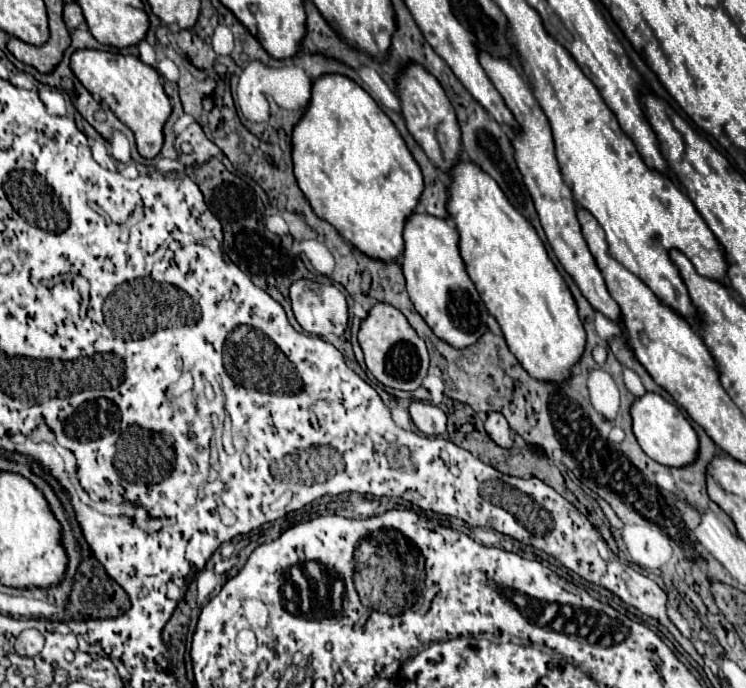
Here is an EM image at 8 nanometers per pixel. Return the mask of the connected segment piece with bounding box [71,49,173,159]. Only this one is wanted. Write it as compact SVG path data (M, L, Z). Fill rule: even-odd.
M79 49L71 57L71 69L83 83L83 87L93 97L99 97L103 103L107 103L115 117L133 131L141 157L153 159L155 155L159 155L163 147L163 127L171 117L173 105L163 91L159 73L153 67L145 65L141 59L133 55Z

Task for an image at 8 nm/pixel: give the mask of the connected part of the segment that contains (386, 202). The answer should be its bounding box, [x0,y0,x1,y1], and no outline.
[293,73,421,259]

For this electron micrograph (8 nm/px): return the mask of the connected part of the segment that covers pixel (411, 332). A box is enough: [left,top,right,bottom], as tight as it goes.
[359,303,429,391]

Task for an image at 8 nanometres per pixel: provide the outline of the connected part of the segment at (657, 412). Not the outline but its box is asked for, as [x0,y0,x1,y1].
[629,393,697,467]

